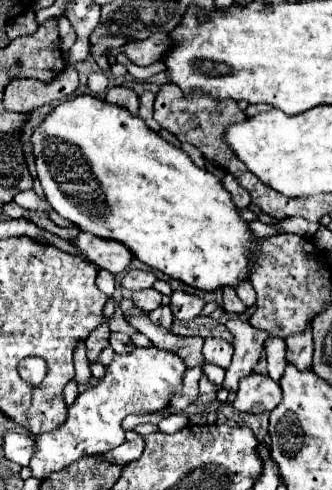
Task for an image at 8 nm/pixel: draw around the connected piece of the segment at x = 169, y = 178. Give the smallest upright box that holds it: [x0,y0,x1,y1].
[30,95,258,293]

